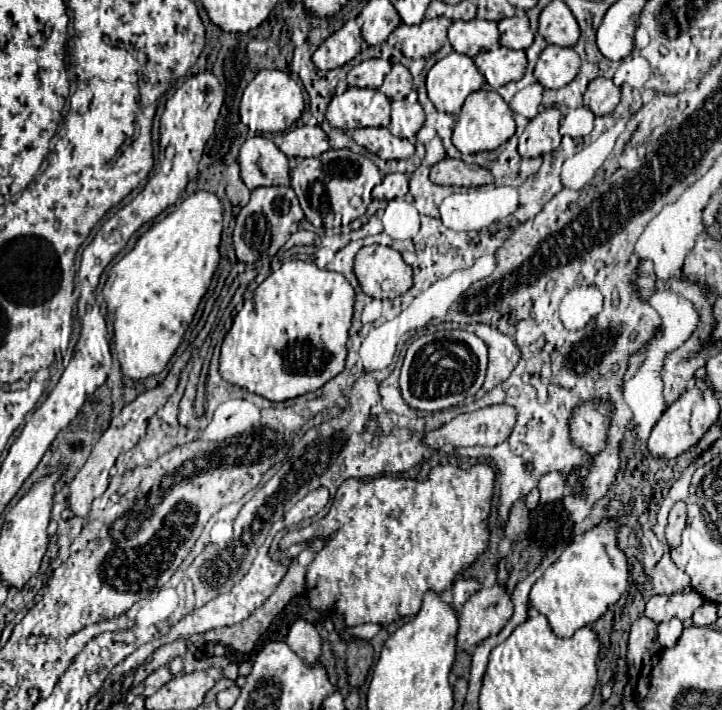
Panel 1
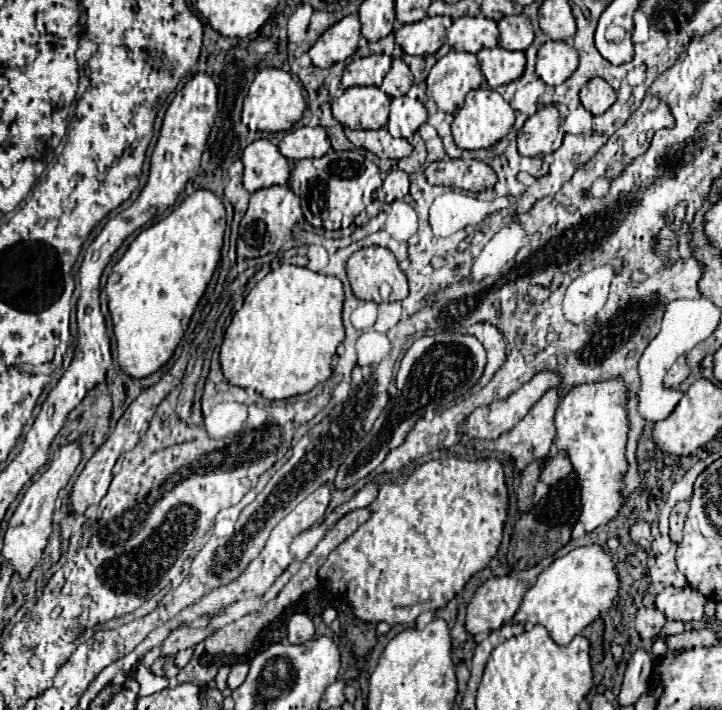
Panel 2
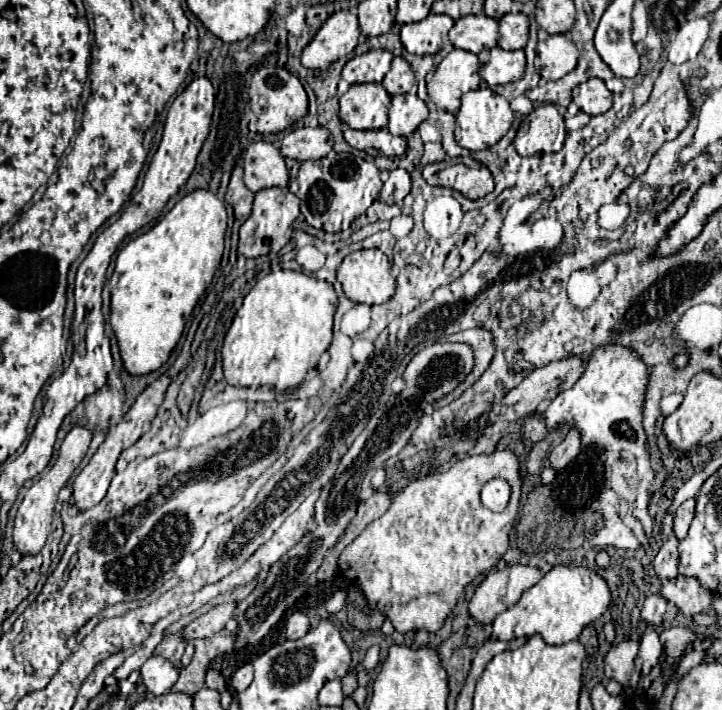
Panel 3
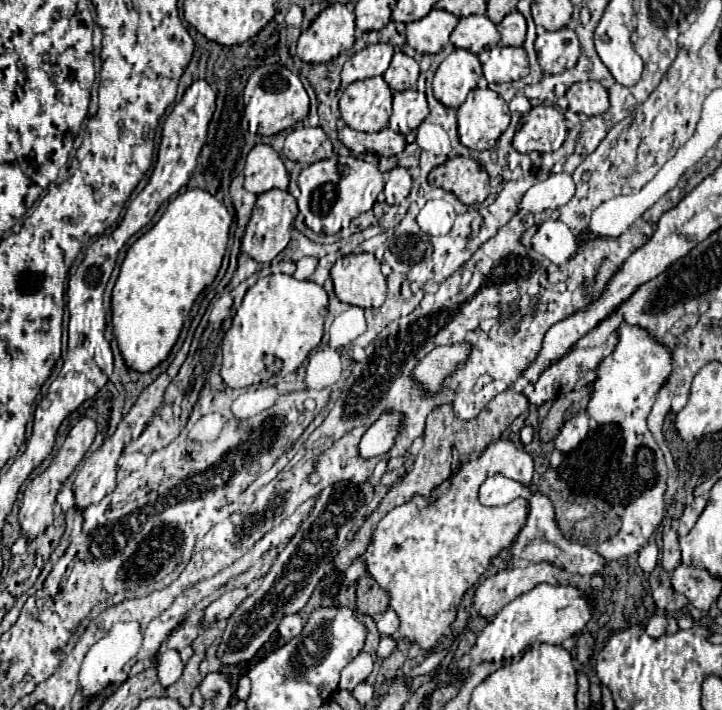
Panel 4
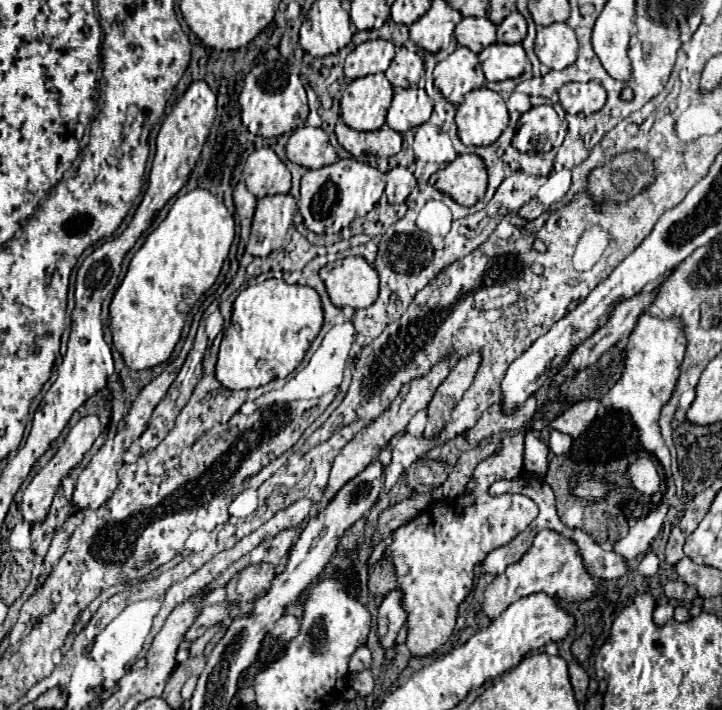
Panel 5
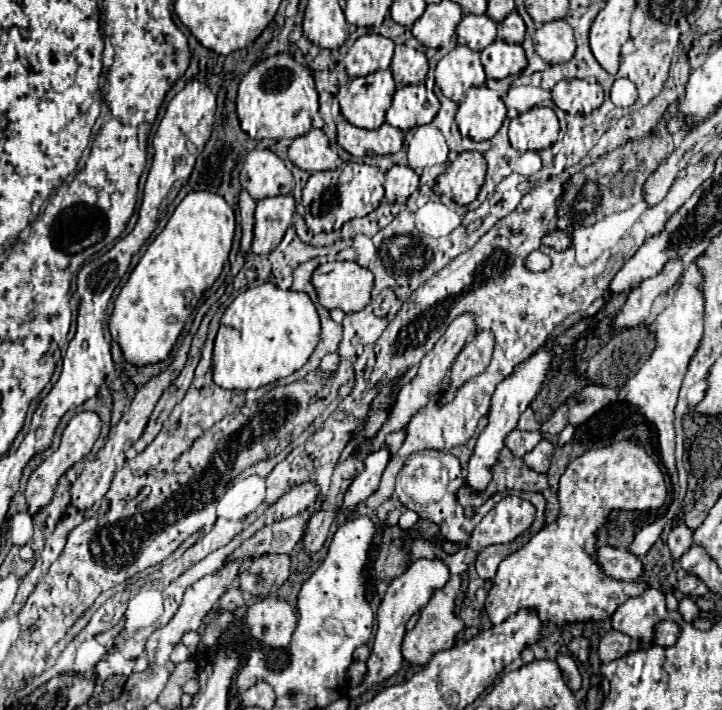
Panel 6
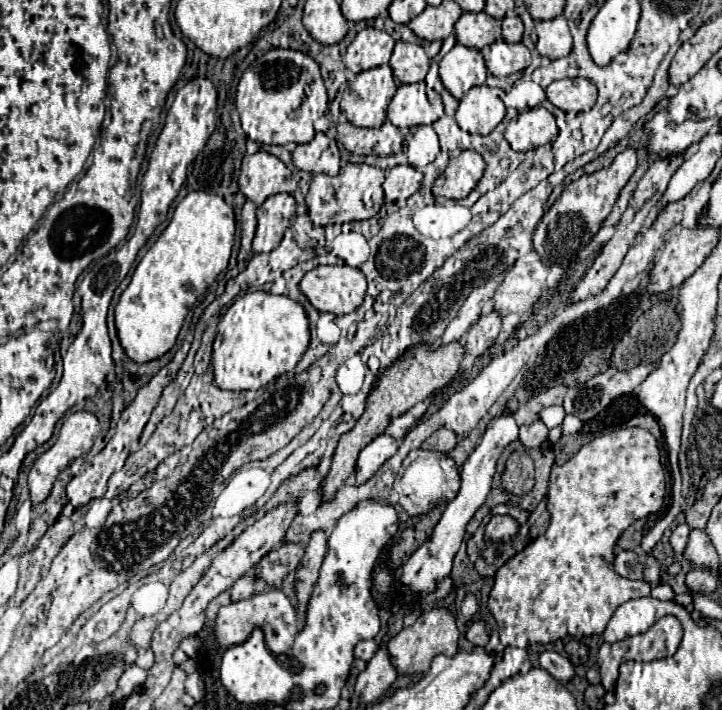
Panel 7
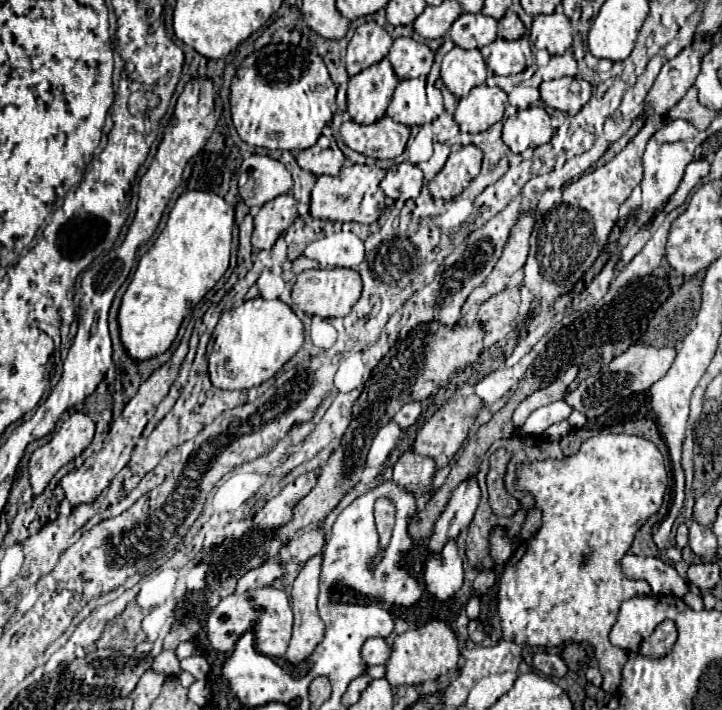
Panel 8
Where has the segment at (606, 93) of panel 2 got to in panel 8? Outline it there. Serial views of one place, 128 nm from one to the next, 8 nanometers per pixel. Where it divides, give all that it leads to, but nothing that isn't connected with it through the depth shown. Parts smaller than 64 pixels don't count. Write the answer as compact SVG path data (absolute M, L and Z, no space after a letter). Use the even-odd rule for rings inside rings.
M558 78L540 84L546 106L574 116L592 96L592 86L582 78Z

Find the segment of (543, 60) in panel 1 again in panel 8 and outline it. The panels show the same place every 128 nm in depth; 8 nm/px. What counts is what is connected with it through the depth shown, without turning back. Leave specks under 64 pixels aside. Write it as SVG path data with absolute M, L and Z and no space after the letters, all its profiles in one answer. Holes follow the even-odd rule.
M556 10L554 14L548 16L544 14L536 16L530 30L530 40L534 42L536 48L544 48L552 56L560 56L572 44L570 20L562 10Z

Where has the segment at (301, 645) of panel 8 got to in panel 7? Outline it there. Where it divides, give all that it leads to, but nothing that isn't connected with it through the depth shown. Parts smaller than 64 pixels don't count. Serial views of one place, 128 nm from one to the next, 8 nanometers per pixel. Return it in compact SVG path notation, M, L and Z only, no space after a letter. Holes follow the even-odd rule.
M316 530L316 532L312 532L312 536L306 544L300 570L296 572L296 578L298 578L296 594L298 594L298 604L300 604L298 610L300 610L302 618L304 618L304 610L308 606L308 598L312 594L312 586L318 578L324 554L326 554L326 534L324 534L324 530Z

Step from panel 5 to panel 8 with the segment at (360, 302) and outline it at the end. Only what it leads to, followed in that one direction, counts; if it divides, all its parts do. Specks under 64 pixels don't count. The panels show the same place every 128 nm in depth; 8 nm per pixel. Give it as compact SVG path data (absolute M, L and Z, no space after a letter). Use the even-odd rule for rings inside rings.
M350 268L304 270L292 288L292 300L298 304L298 308L310 316L322 316L322 318L346 316L358 302L360 294L362 294L362 278L356 270Z

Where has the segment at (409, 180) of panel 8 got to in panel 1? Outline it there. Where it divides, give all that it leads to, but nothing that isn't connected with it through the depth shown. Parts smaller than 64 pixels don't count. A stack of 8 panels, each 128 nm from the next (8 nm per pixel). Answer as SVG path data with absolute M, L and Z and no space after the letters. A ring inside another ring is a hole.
M386 174L384 180L374 186L372 190L372 196L376 200L392 200L392 198L398 198L398 196L404 196L408 192L408 176L406 174Z

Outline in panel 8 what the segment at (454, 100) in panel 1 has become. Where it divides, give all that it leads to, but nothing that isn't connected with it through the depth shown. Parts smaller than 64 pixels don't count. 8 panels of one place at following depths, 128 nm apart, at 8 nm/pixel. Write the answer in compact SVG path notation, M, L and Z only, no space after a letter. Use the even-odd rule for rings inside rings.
M454 46L442 58L442 80L446 88L458 98L466 96L474 86L484 84L486 62L480 50L464 50L460 46Z

